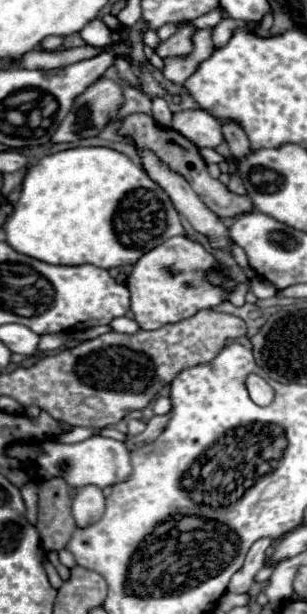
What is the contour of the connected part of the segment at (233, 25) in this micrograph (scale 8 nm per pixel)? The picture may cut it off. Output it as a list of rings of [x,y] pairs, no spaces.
[[[225,17],[213,29],[213,31],[215,31],[215,39],[213,39],[213,43],[215,43],[215,47],[225,46],[229,42],[231,35],[233,35],[233,31],[237,28],[248,30],[248,25],[243,21],[234,20],[229,17]]]

